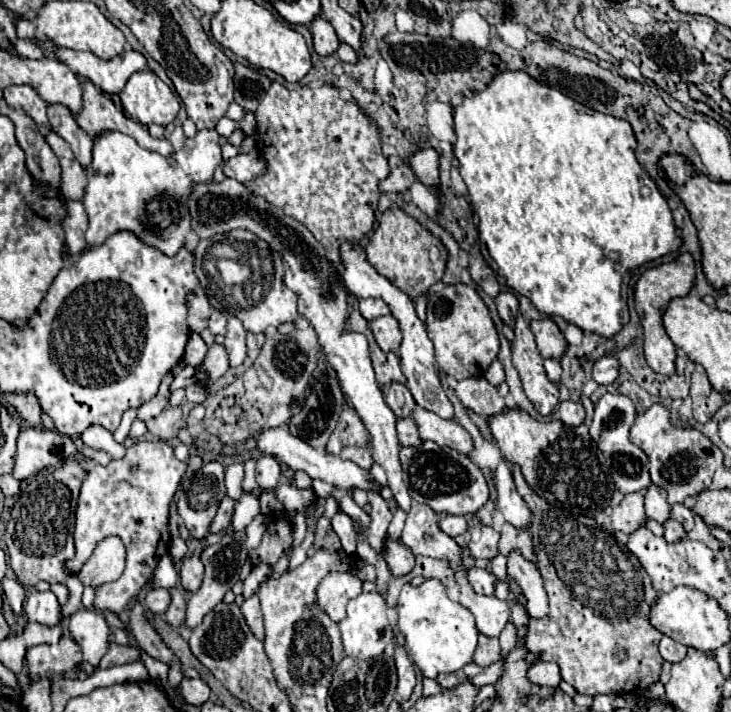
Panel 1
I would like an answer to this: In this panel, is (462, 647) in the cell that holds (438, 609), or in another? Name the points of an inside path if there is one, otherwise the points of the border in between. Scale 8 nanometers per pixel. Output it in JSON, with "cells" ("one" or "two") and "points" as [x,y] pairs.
{"cells":"one","points":[[446,631]]}

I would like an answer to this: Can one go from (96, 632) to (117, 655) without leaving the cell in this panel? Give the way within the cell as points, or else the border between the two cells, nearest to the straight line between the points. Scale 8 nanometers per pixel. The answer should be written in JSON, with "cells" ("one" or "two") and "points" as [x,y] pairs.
{"cells":"two","points":[[98,668],[99,663],[103,658],[103,655],[107,653],[108,646],[112,641]]}

